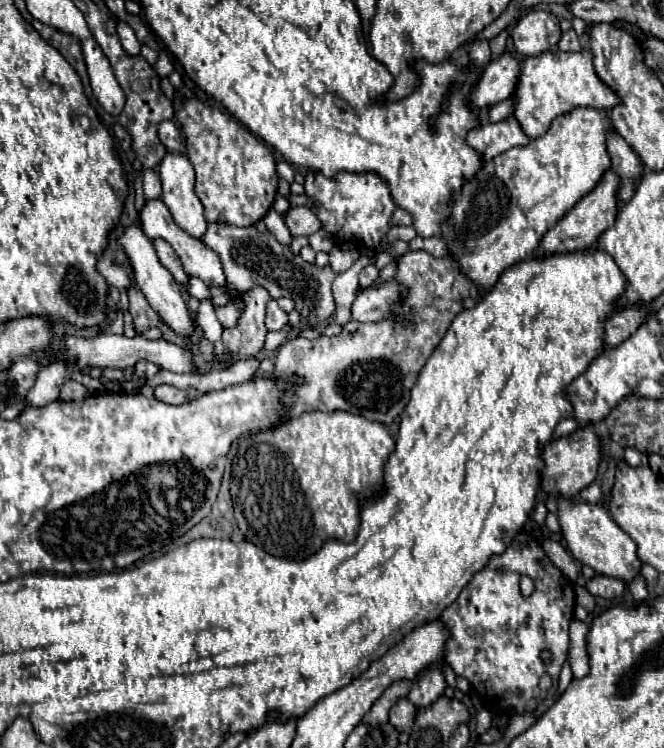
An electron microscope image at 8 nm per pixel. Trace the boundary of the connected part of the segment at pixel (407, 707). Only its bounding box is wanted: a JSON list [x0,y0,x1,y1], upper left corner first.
[390,697,416,731]

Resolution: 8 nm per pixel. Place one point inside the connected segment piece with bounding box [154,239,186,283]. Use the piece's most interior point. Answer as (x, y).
(165, 253)

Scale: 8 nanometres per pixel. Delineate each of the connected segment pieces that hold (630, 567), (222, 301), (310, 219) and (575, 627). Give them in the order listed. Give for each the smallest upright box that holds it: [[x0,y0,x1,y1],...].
[[558,499,642,583],[210,287,230,307],[286,207,322,237],[568,621,590,679]]

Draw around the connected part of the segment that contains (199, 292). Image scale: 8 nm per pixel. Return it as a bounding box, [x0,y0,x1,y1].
[188,277,208,301]

